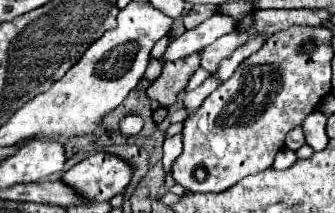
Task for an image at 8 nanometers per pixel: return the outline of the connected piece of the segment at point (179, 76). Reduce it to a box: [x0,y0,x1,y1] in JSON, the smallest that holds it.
[146,54,200,106]

